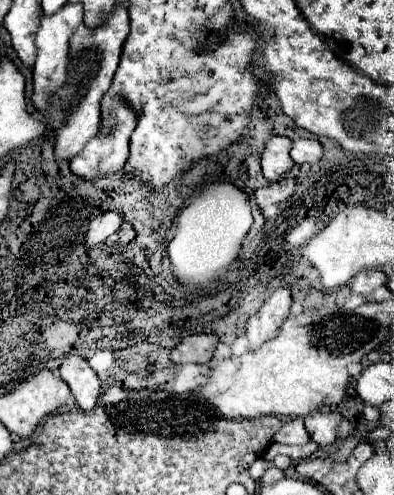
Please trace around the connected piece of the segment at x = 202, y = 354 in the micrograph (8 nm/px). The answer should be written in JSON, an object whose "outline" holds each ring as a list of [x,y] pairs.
{"outline":[[[190,334],[172,348],[170,360],[176,364],[184,364],[184,362],[204,364],[212,358],[216,342],[218,342],[216,334]]]}

